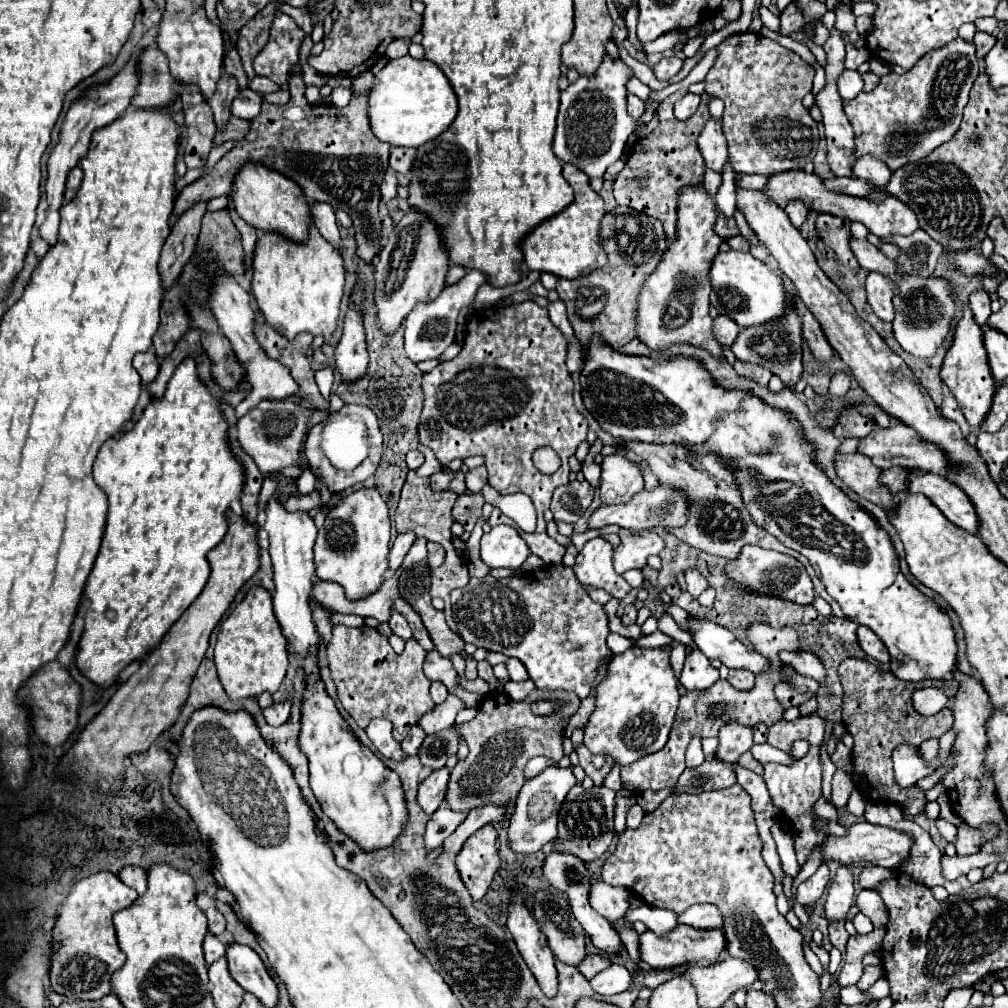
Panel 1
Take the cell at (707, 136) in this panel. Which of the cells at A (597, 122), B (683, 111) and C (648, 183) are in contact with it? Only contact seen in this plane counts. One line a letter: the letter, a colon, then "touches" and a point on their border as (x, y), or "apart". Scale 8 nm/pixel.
A: apart
B: apart
C: touches (698, 145)

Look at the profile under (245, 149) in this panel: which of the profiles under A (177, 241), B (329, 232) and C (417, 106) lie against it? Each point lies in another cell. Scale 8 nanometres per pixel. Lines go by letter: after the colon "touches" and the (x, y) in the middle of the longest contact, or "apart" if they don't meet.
A: touches (188, 209)
B: touches (324, 202)
C: touches (371, 128)

